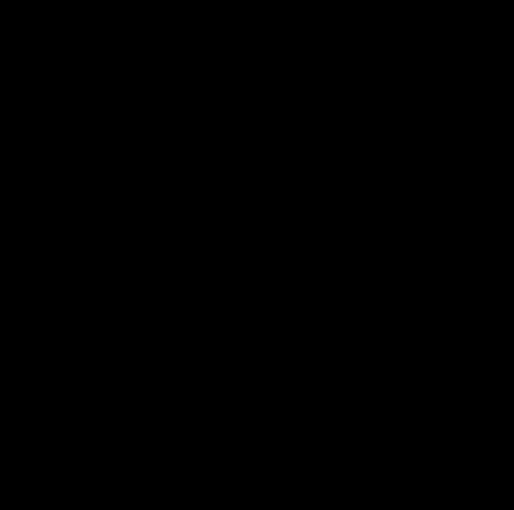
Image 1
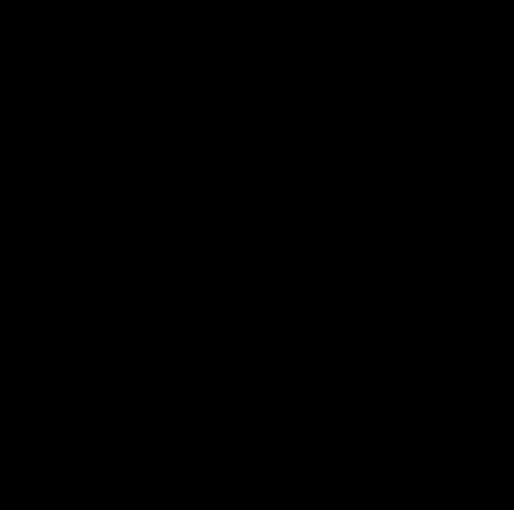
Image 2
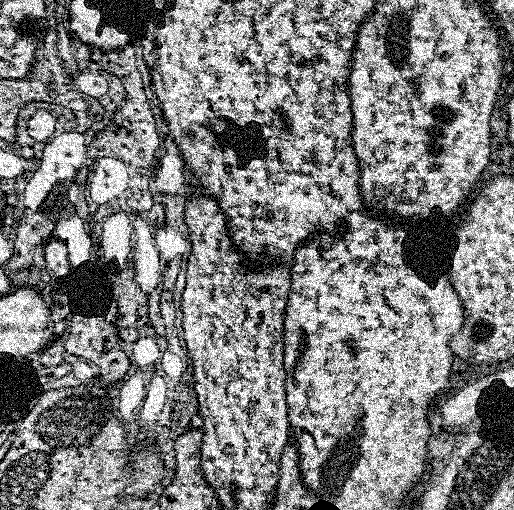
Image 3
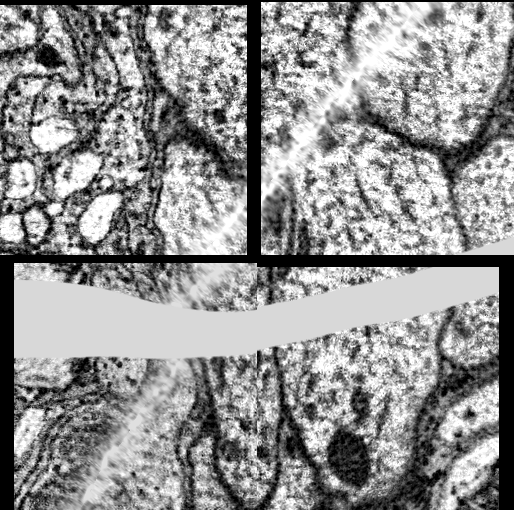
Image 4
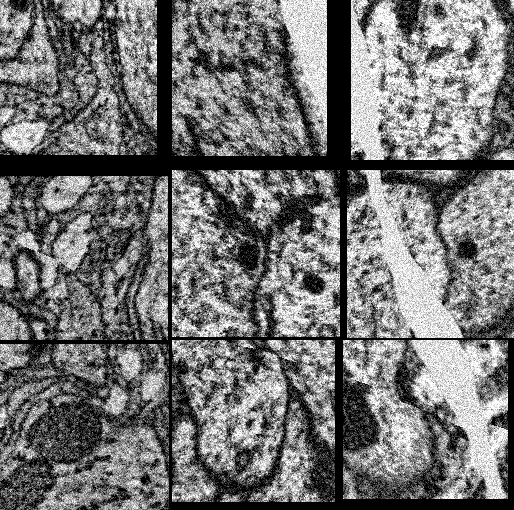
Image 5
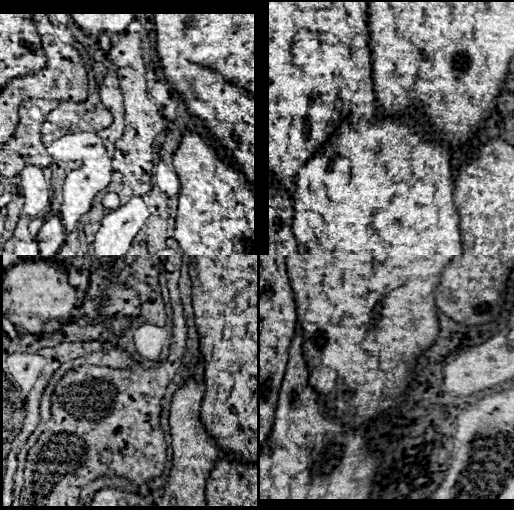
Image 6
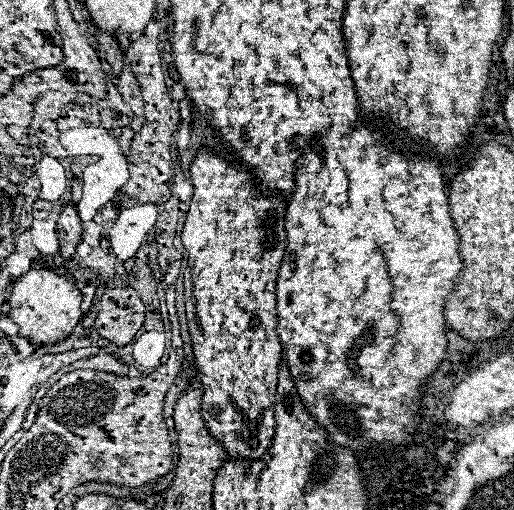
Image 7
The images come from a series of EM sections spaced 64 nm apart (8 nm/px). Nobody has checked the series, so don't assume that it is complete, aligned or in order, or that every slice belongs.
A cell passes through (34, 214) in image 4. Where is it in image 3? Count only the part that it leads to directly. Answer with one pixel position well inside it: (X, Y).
(56, 256)

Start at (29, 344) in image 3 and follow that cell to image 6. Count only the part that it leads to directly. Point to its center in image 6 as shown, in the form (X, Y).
(35, 297)

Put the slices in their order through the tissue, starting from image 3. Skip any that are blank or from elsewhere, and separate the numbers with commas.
3, 5, 4, 7, 6

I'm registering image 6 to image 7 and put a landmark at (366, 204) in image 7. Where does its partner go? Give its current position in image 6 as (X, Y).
(372, 217)

